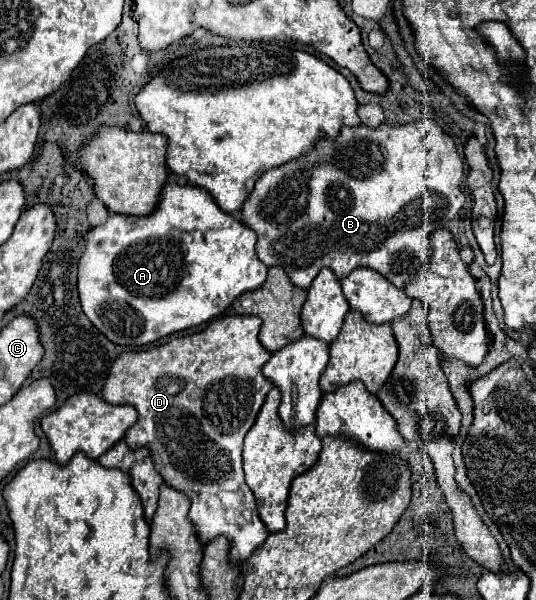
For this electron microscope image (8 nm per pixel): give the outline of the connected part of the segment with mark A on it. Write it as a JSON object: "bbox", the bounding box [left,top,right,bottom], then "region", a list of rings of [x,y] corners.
{"bbox":[78,182,268,346],"region":[[[166,182],[162,192],[160,192],[162,204],[158,204],[154,208],[152,214],[148,216],[124,216],[124,214],[110,214],[108,220],[102,226],[94,226],[86,232],[84,242],[86,248],[78,260],[78,298],[80,298],[80,306],[84,310],[84,314],[88,316],[88,320],[114,344],[122,344],[122,346],[148,346],[154,344],[156,340],[174,334],[174,332],[182,332],[194,326],[200,326],[204,322],[210,322],[212,318],[220,316],[240,294],[250,292],[254,288],[260,288],[260,284],[266,280],[266,272],[268,268],[258,260],[254,244],[256,244],[256,234],[246,228],[240,220],[232,218],[228,212],[222,212],[218,208],[218,204],[214,204],[214,198],[204,192],[198,186],[180,186],[180,184],[170,184]]]}

